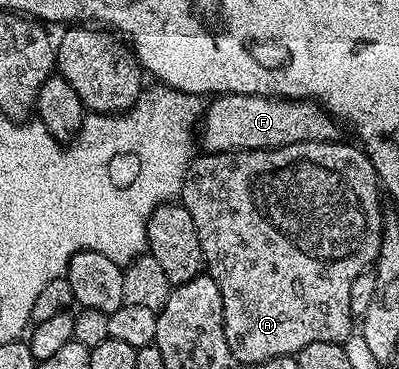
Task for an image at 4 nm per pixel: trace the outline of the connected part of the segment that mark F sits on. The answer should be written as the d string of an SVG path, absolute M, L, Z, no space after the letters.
M222 94L208 103L200 119L199 146L202 146L202 151L211 154L226 154L232 150L274 150L296 142L331 142L338 137L337 126L338 119L312 100L270 98L268 94Z

